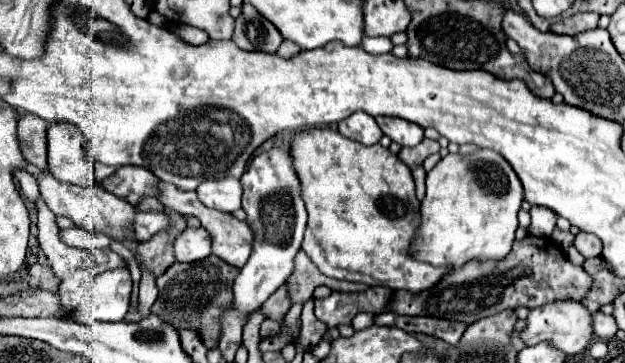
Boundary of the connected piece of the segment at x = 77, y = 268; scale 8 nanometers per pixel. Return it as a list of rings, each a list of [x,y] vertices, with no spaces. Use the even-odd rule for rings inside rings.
[[[46,204],[38,206],[38,242],[40,242],[40,248],[44,250],[50,266],[52,266],[54,274],[60,280],[58,294],[60,294],[64,312],[72,312],[78,306],[80,292],[88,286],[88,282],[94,276],[98,276],[98,274],[102,274],[106,270],[116,270],[120,266],[126,268],[126,260],[120,254],[116,254],[112,248],[102,248],[102,250],[92,250],[90,252],[90,250],[82,250],[82,248],[74,248],[74,246],[64,244],[60,240],[60,236],[58,236],[58,226],[54,222],[54,214],[48,210]]]

